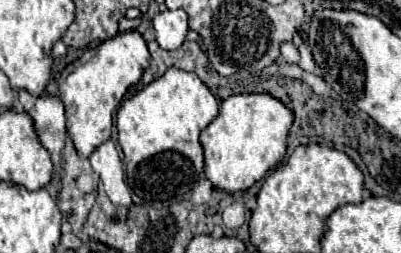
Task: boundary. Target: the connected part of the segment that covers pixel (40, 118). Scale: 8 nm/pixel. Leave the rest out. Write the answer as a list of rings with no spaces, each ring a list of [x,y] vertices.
[[[18,89],[18,101],[24,105],[24,111],[34,119],[38,137],[42,145],[50,151],[54,161],[54,177],[58,181],[58,169],[60,169],[60,155],[64,149],[64,135],[66,135],[66,123],[64,123],[64,105],[54,95],[32,95],[26,89]]]

